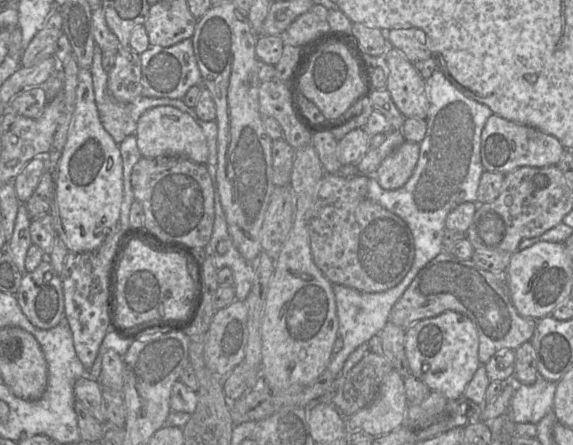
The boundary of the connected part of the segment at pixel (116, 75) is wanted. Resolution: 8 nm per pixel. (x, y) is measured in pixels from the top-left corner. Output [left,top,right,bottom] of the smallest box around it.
[108,47,142,103]

